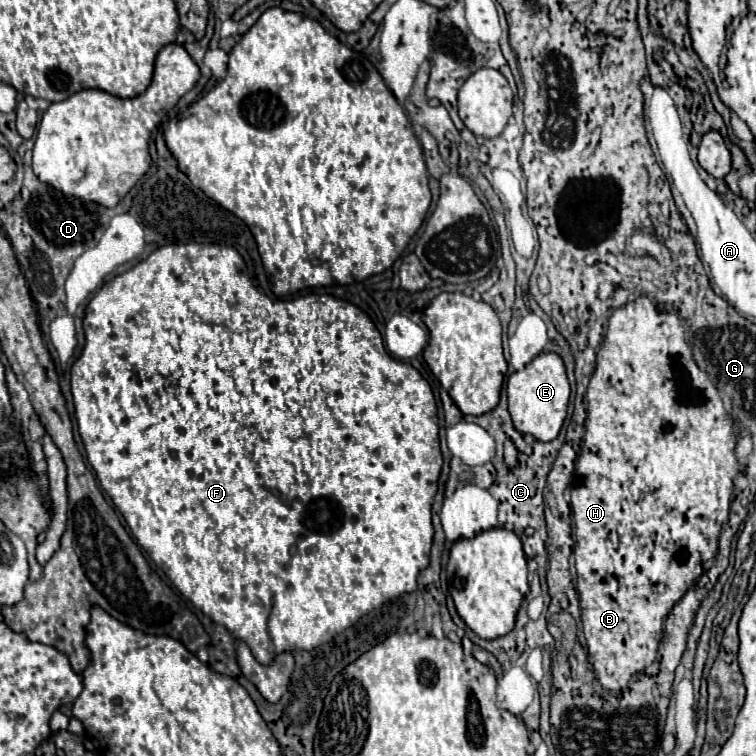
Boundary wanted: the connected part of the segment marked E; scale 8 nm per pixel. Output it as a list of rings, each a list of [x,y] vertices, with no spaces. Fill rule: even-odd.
[[[546,352],[536,356],[524,370],[514,372],[508,378],[508,410],[514,422],[514,428],[520,434],[530,434],[540,442],[550,442],[558,436],[564,418],[568,414],[568,398],[570,384],[566,378],[566,370],[562,358],[554,352]]]

